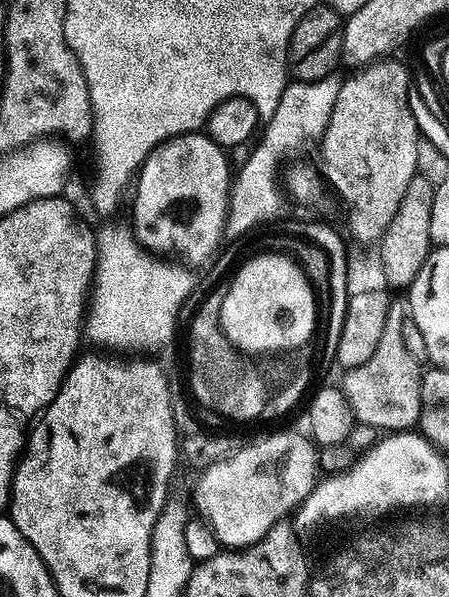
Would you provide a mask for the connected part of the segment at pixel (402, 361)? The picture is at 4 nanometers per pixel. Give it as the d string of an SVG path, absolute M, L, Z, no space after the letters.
M390 302L383 337L375 345L375 353L358 367L346 370L339 380L347 405L353 410L357 423L377 427L378 432L392 433L416 428L421 421L421 372L422 364L403 346L403 321L406 308Z

